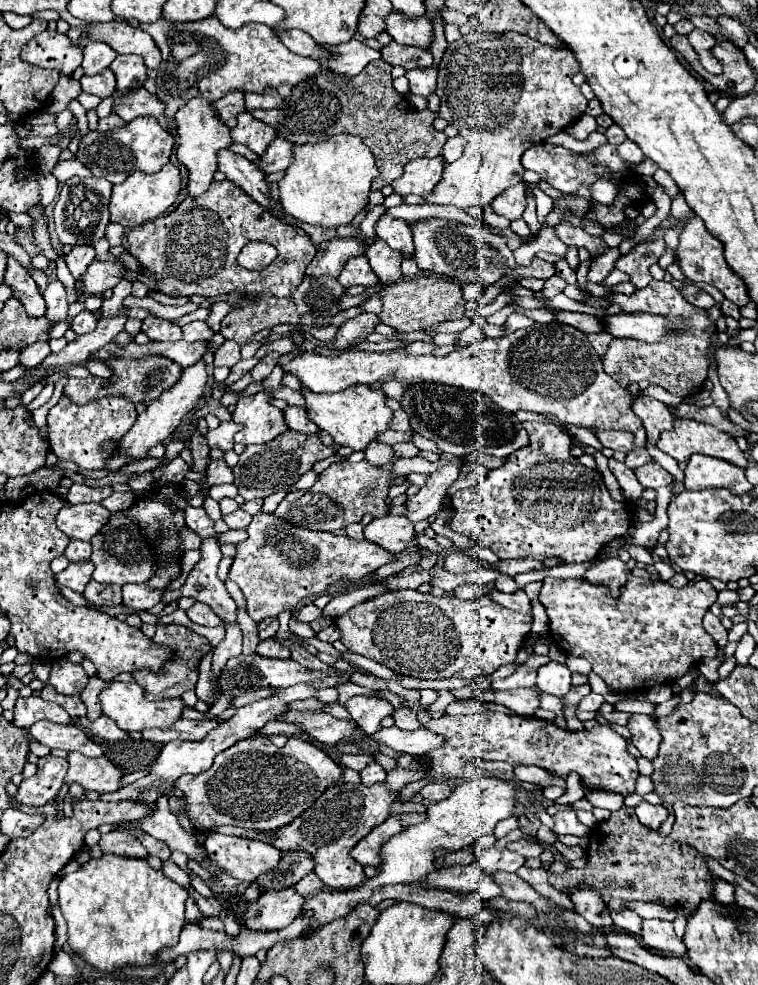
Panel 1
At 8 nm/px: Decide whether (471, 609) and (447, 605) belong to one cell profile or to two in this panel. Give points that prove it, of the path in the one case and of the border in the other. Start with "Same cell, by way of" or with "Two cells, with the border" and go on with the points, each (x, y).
Same cell, by way of (459, 606)

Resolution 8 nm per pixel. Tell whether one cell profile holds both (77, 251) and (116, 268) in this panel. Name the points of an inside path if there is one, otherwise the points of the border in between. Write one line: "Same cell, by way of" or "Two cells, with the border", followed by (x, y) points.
Two cells, with the border (82, 297), (82, 291), (80, 290), (79, 285), (80, 280), (81, 277), (83, 277), (84, 272), (88, 269), (88, 266), (94, 261)

